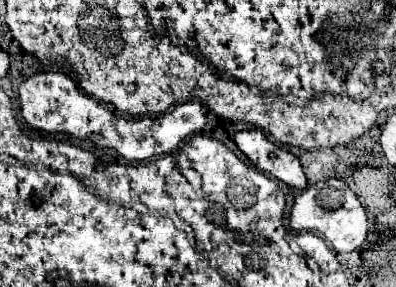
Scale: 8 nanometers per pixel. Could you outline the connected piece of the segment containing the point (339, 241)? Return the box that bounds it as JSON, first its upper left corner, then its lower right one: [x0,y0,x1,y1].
[290,178,368,252]

